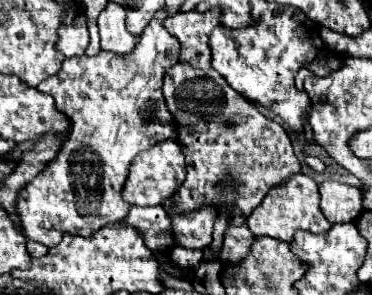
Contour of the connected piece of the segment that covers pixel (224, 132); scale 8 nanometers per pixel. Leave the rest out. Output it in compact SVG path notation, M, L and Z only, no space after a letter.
M177 62L175 66L171 66L167 70L163 94L165 94L171 116L179 124L177 142L185 154L185 164L187 164L187 178L179 186L179 192L175 192L175 196L173 196L175 204L177 204L177 212L195 210L205 204L209 204L209 206L227 204L227 188L219 188L219 182L223 182L223 180L229 182L229 176L233 174L235 186L229 186L229 194L235 194L235 196L229 196L229 204L227 204L233 212L229 224L241 224L243 220L247 220L247 216L253 212L253 208L263 200L265 192L269 192L269 188L271 188L271 182L267 182L267 176L263 176L265 166L277 164L279 168L283 168L283 180L287 180L295 172L299 172L299 160L293 152L293 144L291 144L285 128L281 124L277 124L275 120L269 120L267 116L263 116L257 110L257 106L251 104L247 98L243 98L239 92L235 92L219 72L215 72L215 70L203 72L203 70L193 68L187 62Z

